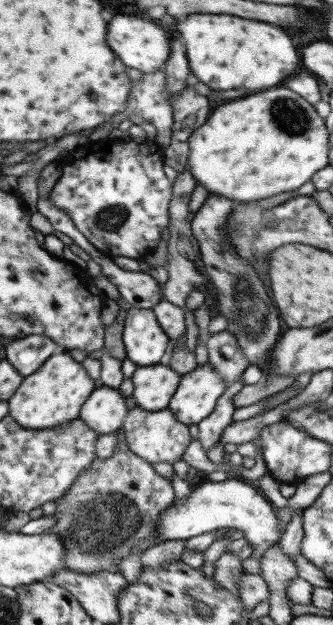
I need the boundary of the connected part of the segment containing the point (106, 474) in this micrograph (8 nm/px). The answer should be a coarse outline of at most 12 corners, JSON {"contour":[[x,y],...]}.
{"contour":[[128,451],[80,471],[46,534],[64,570],[118,573],[155,542],[170,481]]}

